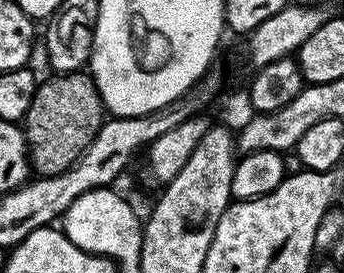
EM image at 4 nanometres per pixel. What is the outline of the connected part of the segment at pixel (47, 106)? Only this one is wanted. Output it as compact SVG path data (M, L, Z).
M86 70L70 71L67 75L55 73L44 78L36 86L33 105L29 105L25 120L30 170L39 177L65 173L89 149L104 121L103 98Z

